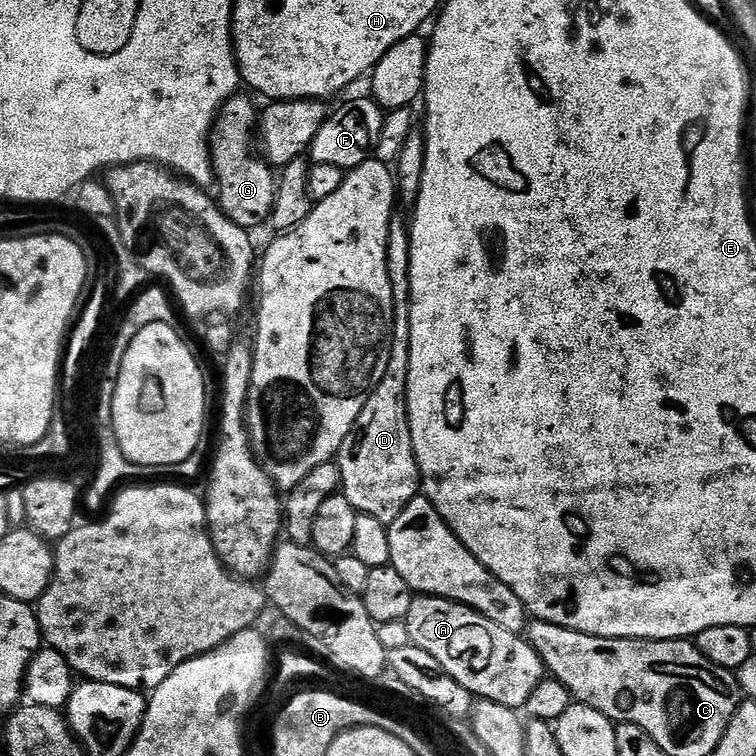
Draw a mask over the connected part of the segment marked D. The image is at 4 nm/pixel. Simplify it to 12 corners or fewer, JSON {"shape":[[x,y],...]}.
{"shape":[[408,290],[386,372],[336,455],[341,493],[384,523],[420,490],[409,434]]}

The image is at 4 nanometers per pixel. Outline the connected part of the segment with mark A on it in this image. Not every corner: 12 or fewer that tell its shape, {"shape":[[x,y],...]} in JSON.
{"shape":[[442,596],[407,611],[446,674],[527,705],[545,679],[523,635]]}

